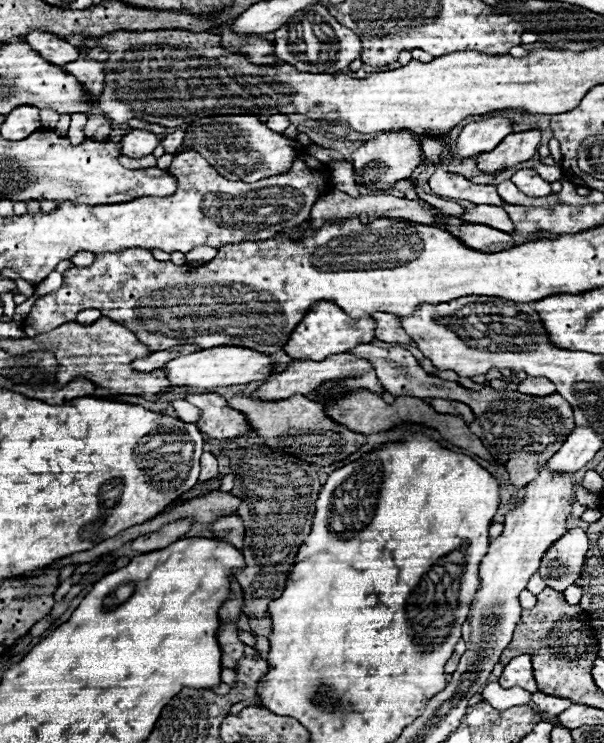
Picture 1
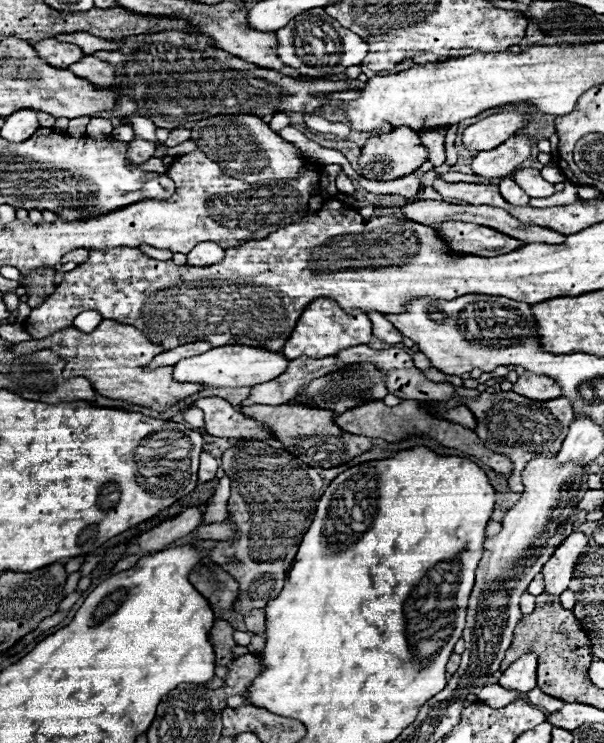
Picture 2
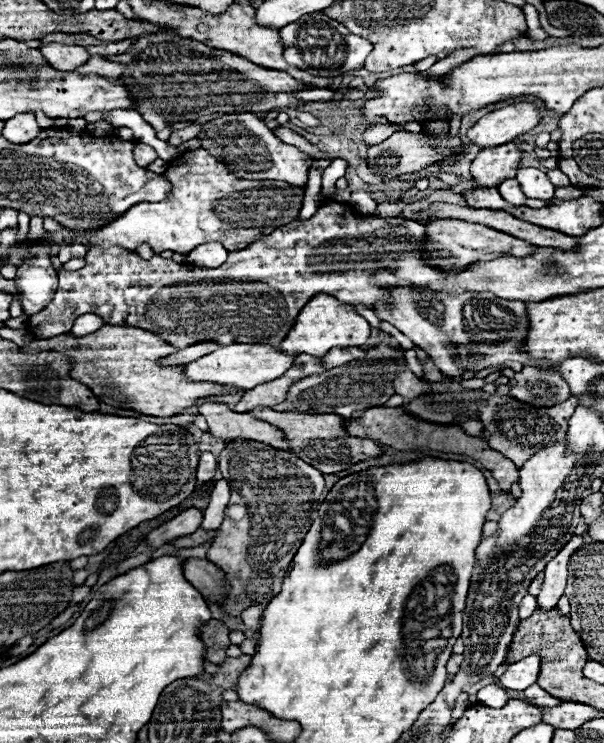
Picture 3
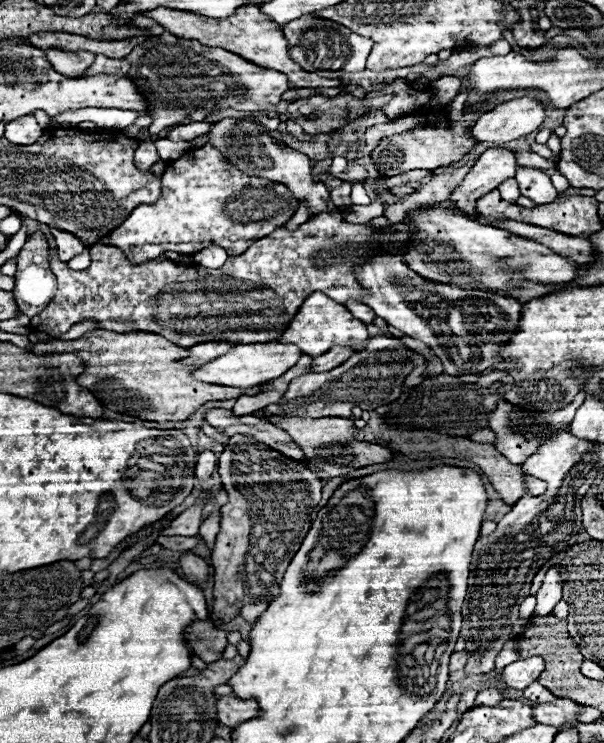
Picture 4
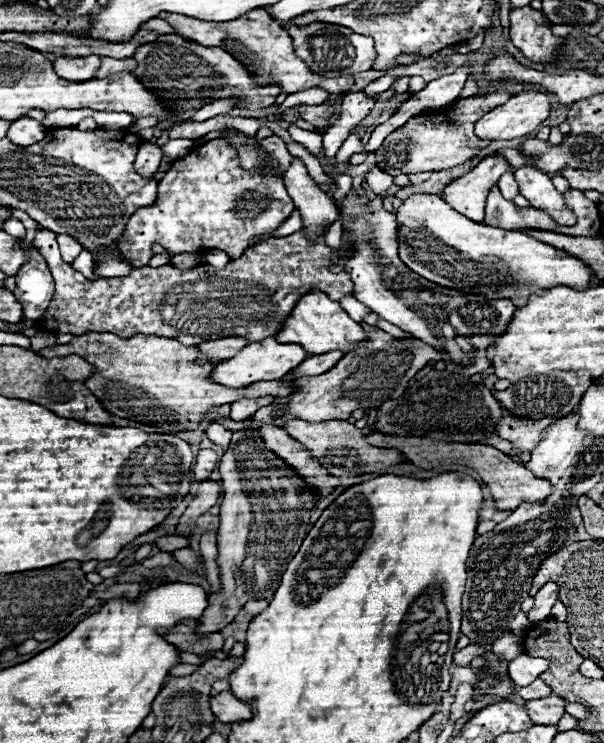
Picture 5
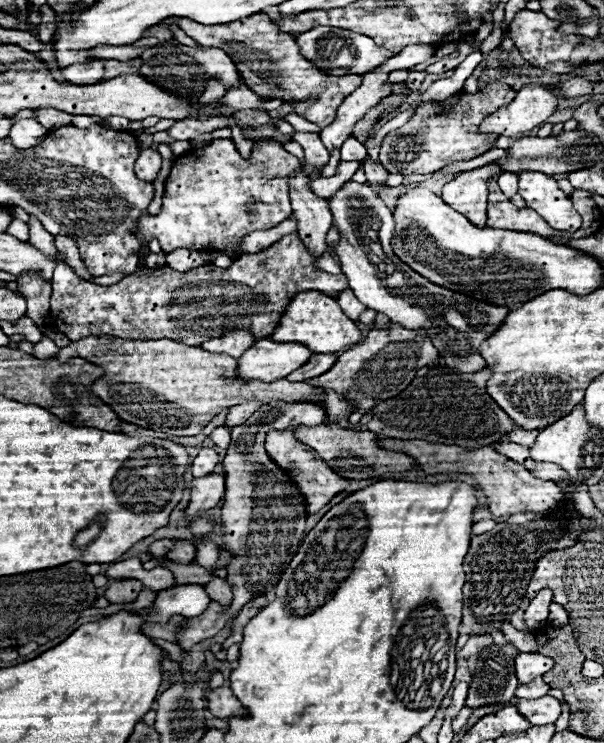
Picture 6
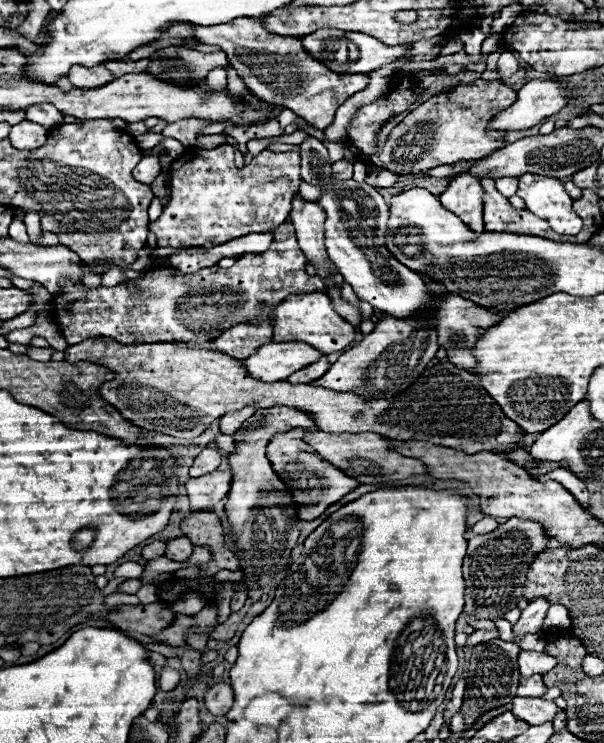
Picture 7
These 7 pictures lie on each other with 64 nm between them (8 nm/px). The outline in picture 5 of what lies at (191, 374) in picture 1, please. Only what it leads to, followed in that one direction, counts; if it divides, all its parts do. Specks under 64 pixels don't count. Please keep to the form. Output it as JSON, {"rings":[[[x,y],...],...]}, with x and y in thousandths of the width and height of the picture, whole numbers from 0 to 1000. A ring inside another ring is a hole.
{"rings":[[[444,455],[444,458],[434,458],[434,460],[411,463],[391,479],[361,487],[351,495],[351,501],[348,501],[344,509],[351,514],[371,517],[377,522],[414,520],[417,514],[434,514],[434,511],[464,511],[470,503],[477,503],[480,498],[487,498],[507,482],[510,482],[510,474],[500,466],[490,466],[490,463],[464,463],[454,455]]]}

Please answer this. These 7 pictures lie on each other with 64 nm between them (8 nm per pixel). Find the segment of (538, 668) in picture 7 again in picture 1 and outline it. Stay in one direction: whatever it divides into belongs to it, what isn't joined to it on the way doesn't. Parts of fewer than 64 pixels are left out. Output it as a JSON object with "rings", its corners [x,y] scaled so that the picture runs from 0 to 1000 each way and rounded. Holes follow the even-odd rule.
{"rings":[[[861,880],[854,886],[848,886],[838,896],[831,910],[825,913],[831,926],[848,926],[848,923],[861,923],[881,934],[887,934],[887,918],[881,910],[881,888],[877,880]]]}

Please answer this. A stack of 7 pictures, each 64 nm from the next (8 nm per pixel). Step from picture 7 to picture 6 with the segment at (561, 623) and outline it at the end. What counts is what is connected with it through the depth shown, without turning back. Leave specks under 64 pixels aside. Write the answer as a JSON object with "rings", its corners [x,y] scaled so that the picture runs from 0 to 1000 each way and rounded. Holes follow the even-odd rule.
{"rings":[[[914,813],[911,816],[911,832],[907,832],[907,837],[911,840],[940,840],[940,826],[937,826],[937,821],[934,821],[934,816],[927,816],[927,813]]]}

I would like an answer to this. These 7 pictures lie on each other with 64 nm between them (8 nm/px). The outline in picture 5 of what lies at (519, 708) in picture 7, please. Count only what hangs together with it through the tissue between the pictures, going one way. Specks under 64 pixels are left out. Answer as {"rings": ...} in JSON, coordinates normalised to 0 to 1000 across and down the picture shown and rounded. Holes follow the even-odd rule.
{"rings":[[[914,934],[914,937],[897,939],[897,942],[871,945],[871,953],[874,953],[874,961],[877,961],[884,974],[921,977],[927,972],[927,966],[937,961],[937,942]]]}

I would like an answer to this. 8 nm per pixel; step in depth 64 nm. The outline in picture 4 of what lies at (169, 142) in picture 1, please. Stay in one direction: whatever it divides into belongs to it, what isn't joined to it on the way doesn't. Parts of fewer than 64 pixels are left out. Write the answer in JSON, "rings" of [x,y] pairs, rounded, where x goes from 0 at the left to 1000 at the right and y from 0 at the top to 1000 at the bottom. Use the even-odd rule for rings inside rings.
{"rings":[[[315,164],[315,167],[291,170],[291,172],[278,180],[278,186],[288,188],[288,191],[295,191],[295,188],[315,191],[315,188],[341,180],[348,172],[351,172],[351,164]]]}

